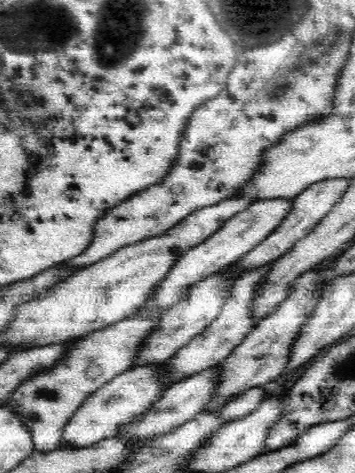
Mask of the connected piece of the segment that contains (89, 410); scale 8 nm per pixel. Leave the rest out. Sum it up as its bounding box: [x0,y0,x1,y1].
[59,363,170,450]

